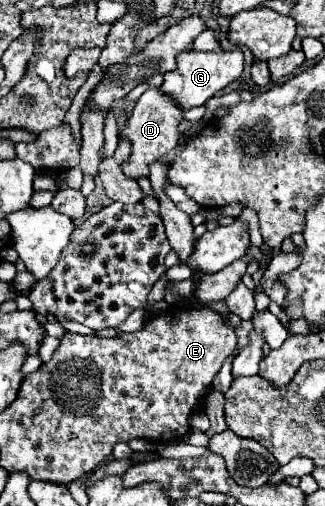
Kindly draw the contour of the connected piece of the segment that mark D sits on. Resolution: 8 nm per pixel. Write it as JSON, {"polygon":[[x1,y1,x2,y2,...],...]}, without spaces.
{"polygon":[[157,87,147,89,147,91,139,97,139,101,137,101,137,105,135,105,131,117,127,119,125,129,119,131,119,137,125,137,125,139,129,139,129,141,133,143,131,157,129,157,129,159,125,161,125,165,123,165,125,175,129,175,129,177,133,177,133,179,139,179,139,177,143,177,143,175,149,175,149,165,151,165,153,161,163,159,163,157,169,153,169,149,175,147,177,137,179,137,177,125,179,125,181,121,183,121,183,111,181,111,167,95,163,95]]}

